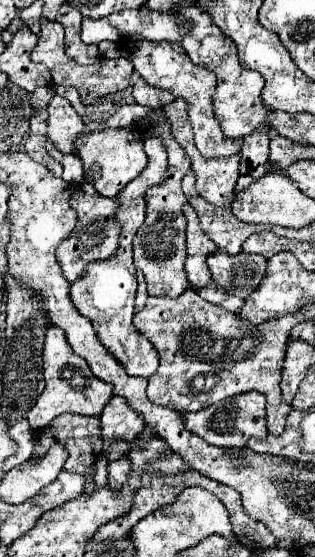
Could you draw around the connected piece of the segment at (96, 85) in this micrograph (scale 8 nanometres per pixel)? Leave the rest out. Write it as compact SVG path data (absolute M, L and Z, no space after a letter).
M42 19L42 31L40 31L40 41L32 51L30 57L34 63L44 63L48 67L48 71L52 73L52 81L54 85L64 85L64 87L76 87L82 103L84 105L92 105L96 101L100 101L106 95L114 95L118 91L124 91L130 85L130 77L132 77L132 63L124 57L118 59L106 59L100 57L100 61L84 67L78 65L76 61L72 61L66 53L64 53L64 27L56 21L44 21Z

